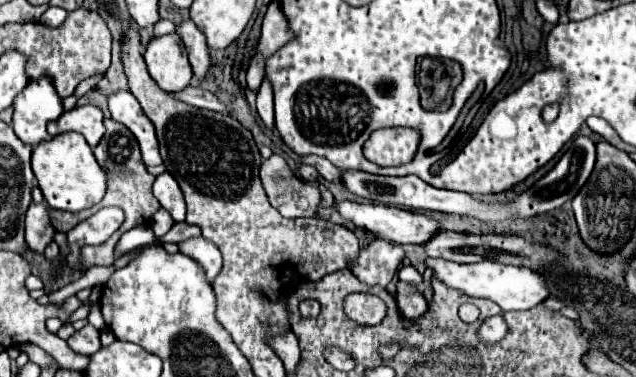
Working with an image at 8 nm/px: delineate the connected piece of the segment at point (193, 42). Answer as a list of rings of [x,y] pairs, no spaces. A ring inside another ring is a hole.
[[[185,20],[177,28],[177,34],[181,36],[181,40],[189,52],[189,62],[193,66],[193,74],[195,74],[197,82],[205,80],[209,74],[209,68],[211,68],[211,54],[209,54],[209,46],[207,46],[203,32],[191,20]]]

